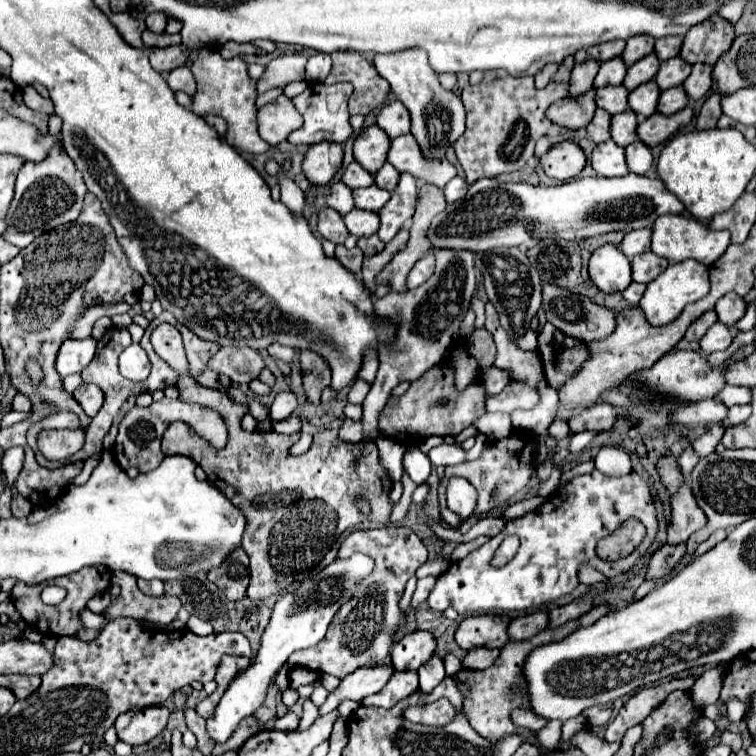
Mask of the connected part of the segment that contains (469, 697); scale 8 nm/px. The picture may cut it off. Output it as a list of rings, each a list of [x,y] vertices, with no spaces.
[[[573,619],[573,621],[567,621],[563,623],[561,627],[555,627],[555,629],[545,629],[543,633],[527,639],[527,641],[509,641],[503,649],[501,649],[501,655],[497,657],[497,661],[501,663],[493,663],[489,669],[483,669],[483,671],[469,671],[469,669],[461,669],[457,675],[455,675],[455,681],[459,685],[459,689],[463,691],[463,705],[465,705],[465,715],[469,719],[469,723],[473,725],[473,729],[487,741],[497,741],[499,737],[507,735],[507,733],[519,733],[521,737],[525,737],[525,741],[529,743],[535,743],[535,733],[533,731],[527,731],[527,729],[519,729],[511,723],[509,719],[509,713],[515,709],[515,707],[527,707],[529,709],[529,703],[527,703],[527,691],[525,691],[525,681],[523,681],[523,675],[521,675],[521,667],[523,667],[523,661],[525,657],[539,645],[545,645],[545,643],[551,643],[551,641],[559,641],[563,637],[567,637],[569,633],[573,633],[575,629],[579,627],[579,619]]]

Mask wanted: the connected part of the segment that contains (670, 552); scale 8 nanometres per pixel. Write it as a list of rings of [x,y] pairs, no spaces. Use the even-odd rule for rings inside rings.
[[[665,543],[651,557],[651,563],[649,563],[649,569],[647,569],[647,579],[663,577],[665,573],[669,573],[679,563],[679,559],[685,555],[685,551],[687,551],[687,543],[683,543],[683,545]]]

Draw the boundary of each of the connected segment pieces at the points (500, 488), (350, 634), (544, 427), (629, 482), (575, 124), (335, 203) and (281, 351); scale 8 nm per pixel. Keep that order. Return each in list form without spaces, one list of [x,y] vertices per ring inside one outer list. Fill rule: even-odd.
[[[531,435],[523,437],[525,445],[519,451],[507,449],[507,437],[505,439],[499,439],[499,441],[493,441],[489,447],[485,447],[485,451],[481,453],[479,459],[445,467],[445,477],[439,481],[439,510],[441,520],[451,527],[459,527],[459,517],[451,512],[446,504],[447,479],[453,477],[453,475],[459,475],[459,477],[469,479],[469,483],[477,489],[477,493],[479,493],[477,507],[475,507],[475,515],[477,517],[491,513],[493,509],[497,509],[497,507],[505,505],[507,501],[511,501],[513,495],[517,495],[519,491],[523,491],[527,487],[533,471],[535,471],[535,461],[533,461],[535,459],[535,447],[527,447],[527,439],[533,439],[533,437]],[[521,453],[527,455],[527,459],[523,459]]]
[[[385,525],[365,531],[353,531],[343,541],[337,557],[347,559],[353,553],[369,555],[375,561],[373,571],[363,581],[359,581],[359,585],[355,585],[355,597],[351,597],[351,601],[347,601],[347,605],[333,617],[325,639],[311,649],[295,651],[281,667],[275,677],[281,693],[289,687],[289,671],[293,667],[305,667],[315,673],[327,673],[343,679],[359,667],[381,663],[389,655],[393,633],[399,631],[397,627],[401,623],[401,611],[397,603],[405,591],[405,583],[409,581],[409,577],[413,577],[417,567],[427,561],[427,547],[409,527]]]
[[[545,379],[537,385],[537,391],[539,391],[539,403],[535,405],[533,411],[523,411],[523,409],[517,409],[511,413],[511,423],[515,429],[529,429],[535,431],[541,436],[542,442],[547,447],[555,447],[557,445],[557,439],[549,433],[549,427],[555,419],[555,409],[559,409],[559,395],[558,390],[547,385]]]
[[[595,469],[593,473],[579,475],[567,485],[557,487],[539,509],[519,519],[511,519],[507,527],[499,535],[491,537],[481,549],[473,551],[463,561],[451,563],[449,569],[439,575],[427,597],[427,605],[433,611],[445,611],[447,607],[453,607],[461,615],[535,609],[547,601],[571,593],[577,587],[577,569],[583,563],[591,563],[595,569],[601,569],[601,573],[609,579],[629,571],[655,539],[655,531],[657,517],[647,483],[635,473],[607,477]],[[627,517],[637,517],[643,521],[647,527],[645,539],[631,555],[619,561],[599,559],[595,553],[597,541],[615,531]],[[509,535],[519,537],[519,551],[505,567],[495,569],[485,559],[491,561],[495,549]]]
[[[591,89],[579,97],[565,97],[555,101],[547,109],[547,117],[551,117],[553,123],[565,129],[581,129],[587,127],[587,123],[591,123],[595,109],[595,89]]]
[[[335,181],[335,183],[331,185],[331,191],[329,191],[329,195],[325,197],[325,201],[327,201],[327,207],[339,211],[341,215],[347,215],[347,211],[353,209],[351,189],[349,189],[345,183],[341,183],[341,181]]]
[[[271,343],[271,345],[267,347],[267,351],[269,351],[271,357],[281,359],[281,361],[285,361],[285,363],[291,363],[293,353],[295,353],[295,349],[291,349],[291,347],[287,347],[287,345],[279,345],[279,343]]]

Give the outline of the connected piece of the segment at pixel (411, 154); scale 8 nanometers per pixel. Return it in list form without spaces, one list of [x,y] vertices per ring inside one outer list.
[[[411,133],[395,137],[391,141],[387,161],[399,173],[409,173],[409,175],[423,179],[427,183],[433,183],[441,189],[457,175],[457,169],[445,157],[443,157],[443,161],[431,161],[431,159],[423,157],[423,151],[419,151],[419,145],[417,145],[415,137],[411,137]]]

